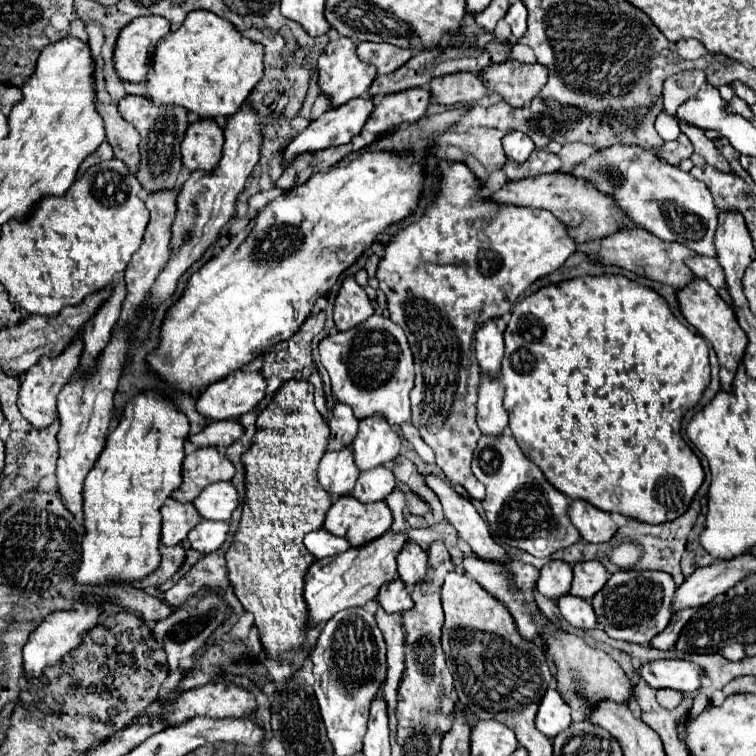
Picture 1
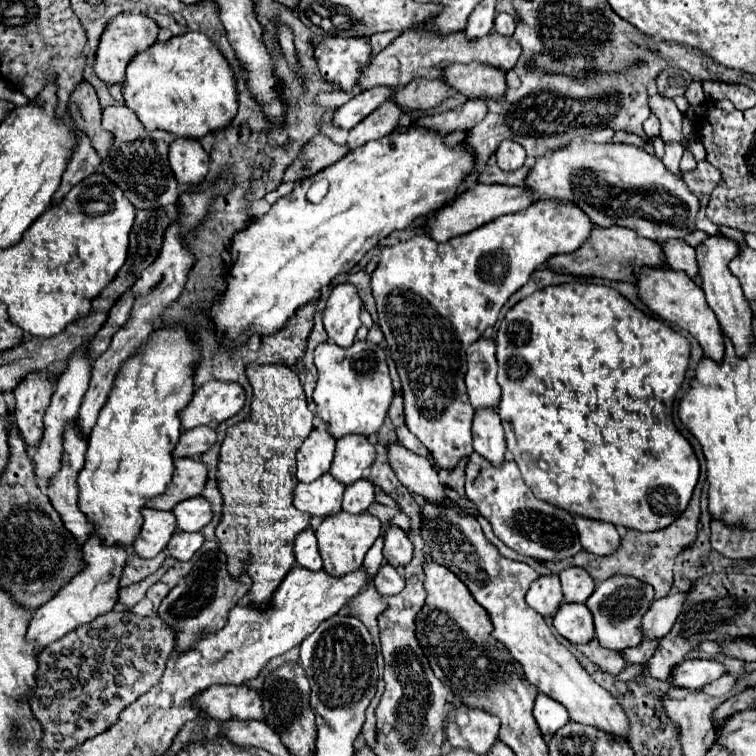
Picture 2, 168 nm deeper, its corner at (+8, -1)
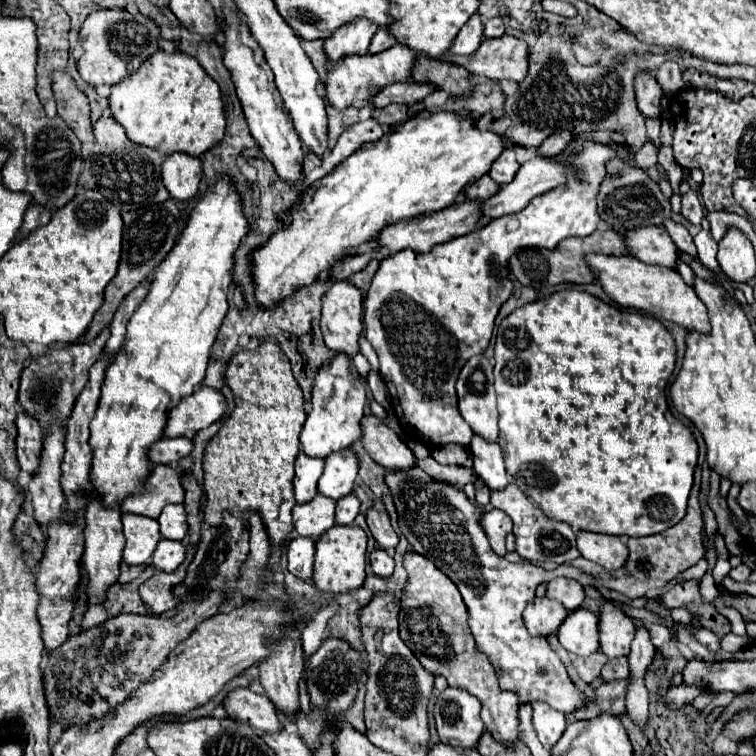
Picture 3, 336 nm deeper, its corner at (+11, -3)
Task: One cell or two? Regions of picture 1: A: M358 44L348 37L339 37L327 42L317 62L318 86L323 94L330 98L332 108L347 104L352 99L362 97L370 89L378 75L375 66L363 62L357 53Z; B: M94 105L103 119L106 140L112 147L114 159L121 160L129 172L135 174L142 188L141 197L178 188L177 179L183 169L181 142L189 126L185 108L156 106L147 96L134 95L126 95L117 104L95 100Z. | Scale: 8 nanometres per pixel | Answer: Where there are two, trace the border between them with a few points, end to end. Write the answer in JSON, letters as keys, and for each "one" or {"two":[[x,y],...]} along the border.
{"A":"one","B":{"two":[[116,104],[118,113],[139,135],[137,146],[139,160],[135,174]]}}

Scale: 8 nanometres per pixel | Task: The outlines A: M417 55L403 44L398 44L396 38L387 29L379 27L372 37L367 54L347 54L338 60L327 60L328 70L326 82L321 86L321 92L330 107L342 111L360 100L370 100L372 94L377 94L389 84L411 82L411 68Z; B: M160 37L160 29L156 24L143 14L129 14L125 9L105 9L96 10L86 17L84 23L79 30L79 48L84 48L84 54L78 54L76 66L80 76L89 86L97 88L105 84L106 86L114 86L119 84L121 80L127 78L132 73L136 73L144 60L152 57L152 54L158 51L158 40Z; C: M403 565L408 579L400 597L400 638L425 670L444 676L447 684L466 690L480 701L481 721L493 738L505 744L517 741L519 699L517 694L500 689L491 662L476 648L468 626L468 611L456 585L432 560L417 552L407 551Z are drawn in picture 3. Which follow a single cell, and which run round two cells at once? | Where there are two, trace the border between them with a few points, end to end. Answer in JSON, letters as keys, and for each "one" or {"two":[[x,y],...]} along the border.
{"A":{"two":[[396,44],[377,53],[368,53]]},"B":"one","C":"one"}

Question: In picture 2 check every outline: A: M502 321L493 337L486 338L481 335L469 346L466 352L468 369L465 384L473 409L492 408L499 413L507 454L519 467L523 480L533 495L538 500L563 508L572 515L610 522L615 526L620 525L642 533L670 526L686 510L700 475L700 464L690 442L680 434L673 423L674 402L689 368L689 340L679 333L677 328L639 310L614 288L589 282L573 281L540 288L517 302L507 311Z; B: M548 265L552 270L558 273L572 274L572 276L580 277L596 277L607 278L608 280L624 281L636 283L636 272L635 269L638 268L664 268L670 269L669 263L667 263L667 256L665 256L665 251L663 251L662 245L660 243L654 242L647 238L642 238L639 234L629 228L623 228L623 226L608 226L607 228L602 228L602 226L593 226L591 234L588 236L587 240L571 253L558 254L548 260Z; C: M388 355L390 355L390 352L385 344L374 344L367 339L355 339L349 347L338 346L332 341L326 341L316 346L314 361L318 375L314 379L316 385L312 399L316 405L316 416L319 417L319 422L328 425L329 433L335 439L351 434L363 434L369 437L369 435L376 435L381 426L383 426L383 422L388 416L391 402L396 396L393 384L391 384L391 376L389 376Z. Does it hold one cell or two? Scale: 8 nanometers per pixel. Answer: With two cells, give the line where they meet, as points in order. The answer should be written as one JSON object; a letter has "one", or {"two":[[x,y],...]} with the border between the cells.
{"A":{"two":[[493,336],[497,363],[496,380],[501,390],[496,411]]},"B":"one","C":"one"}

